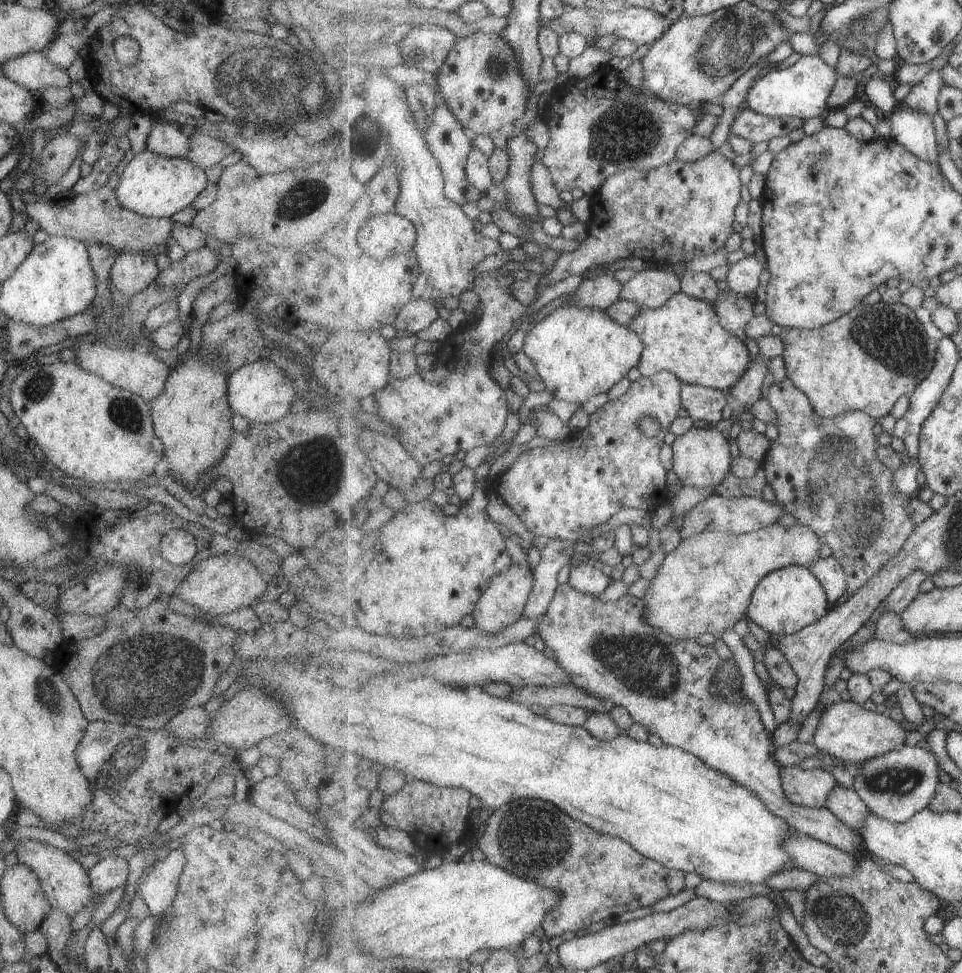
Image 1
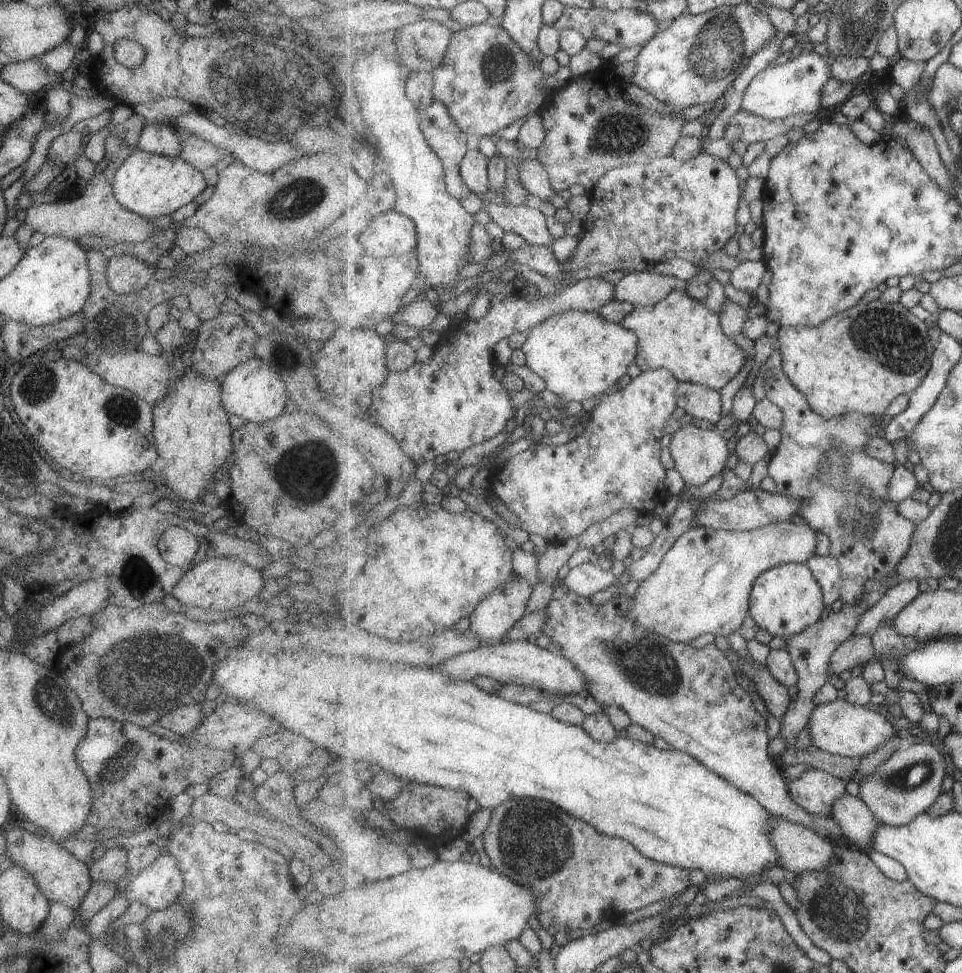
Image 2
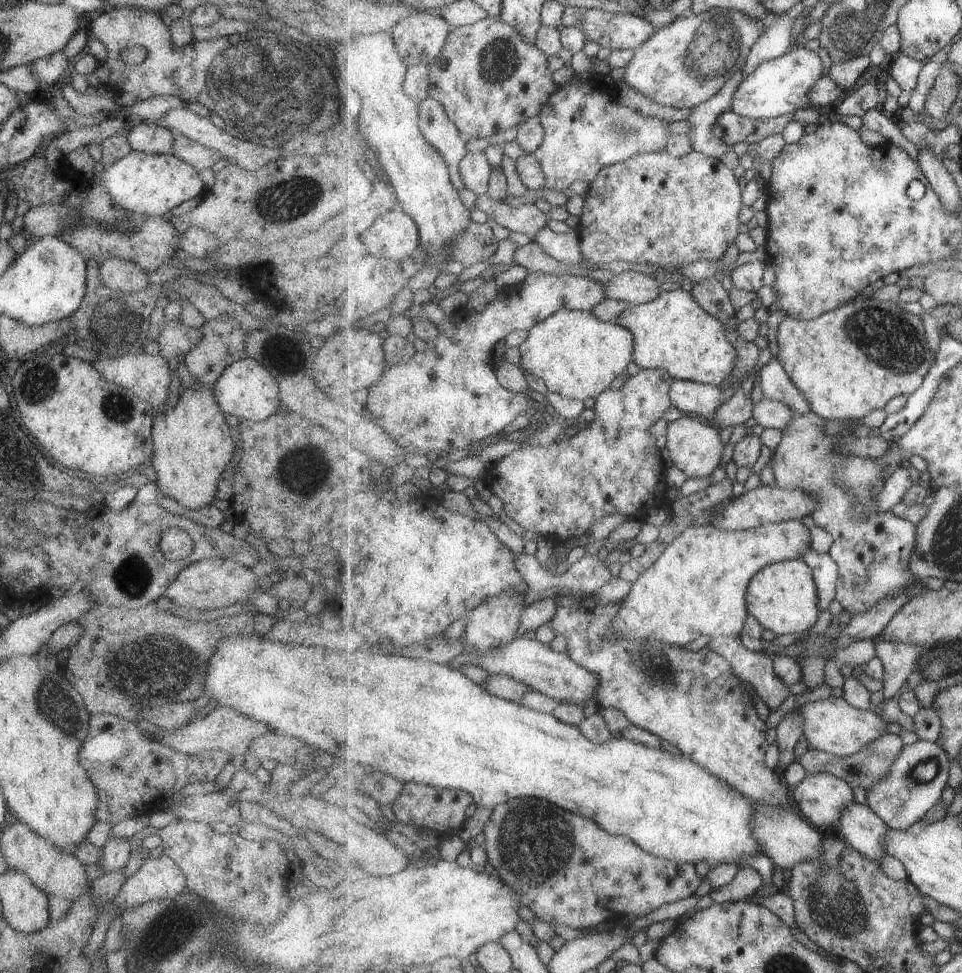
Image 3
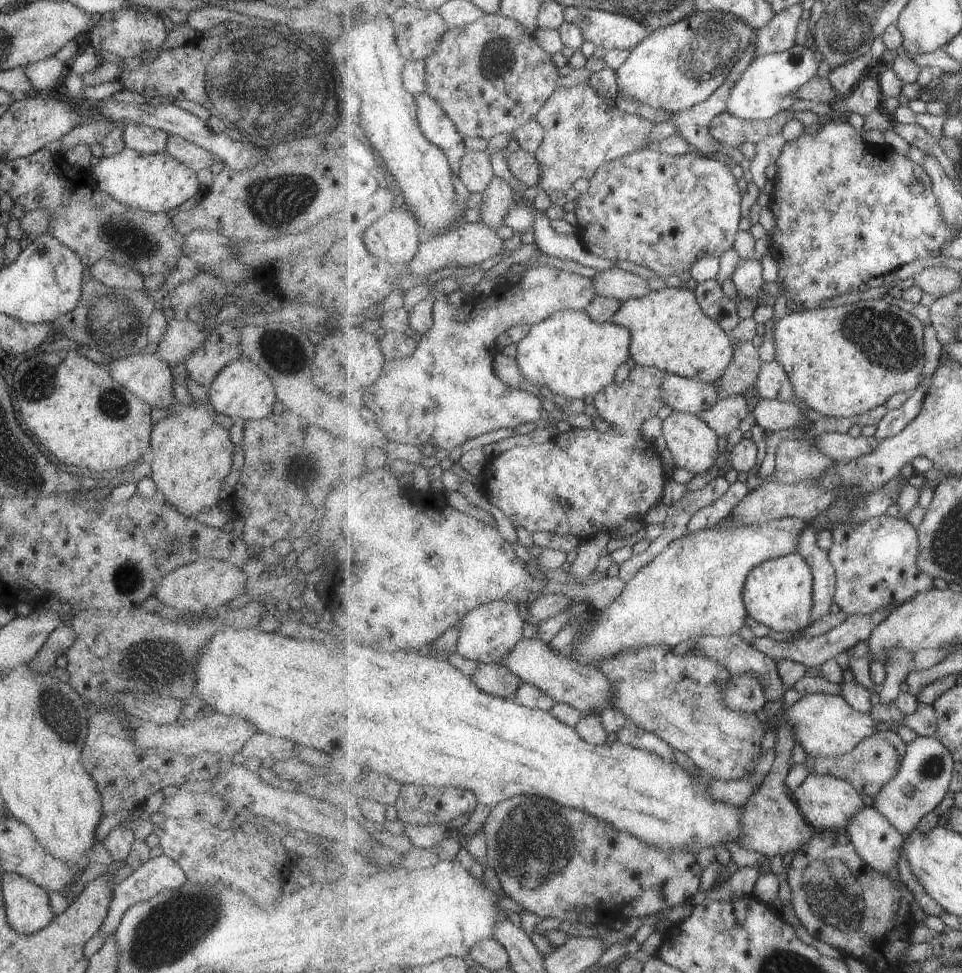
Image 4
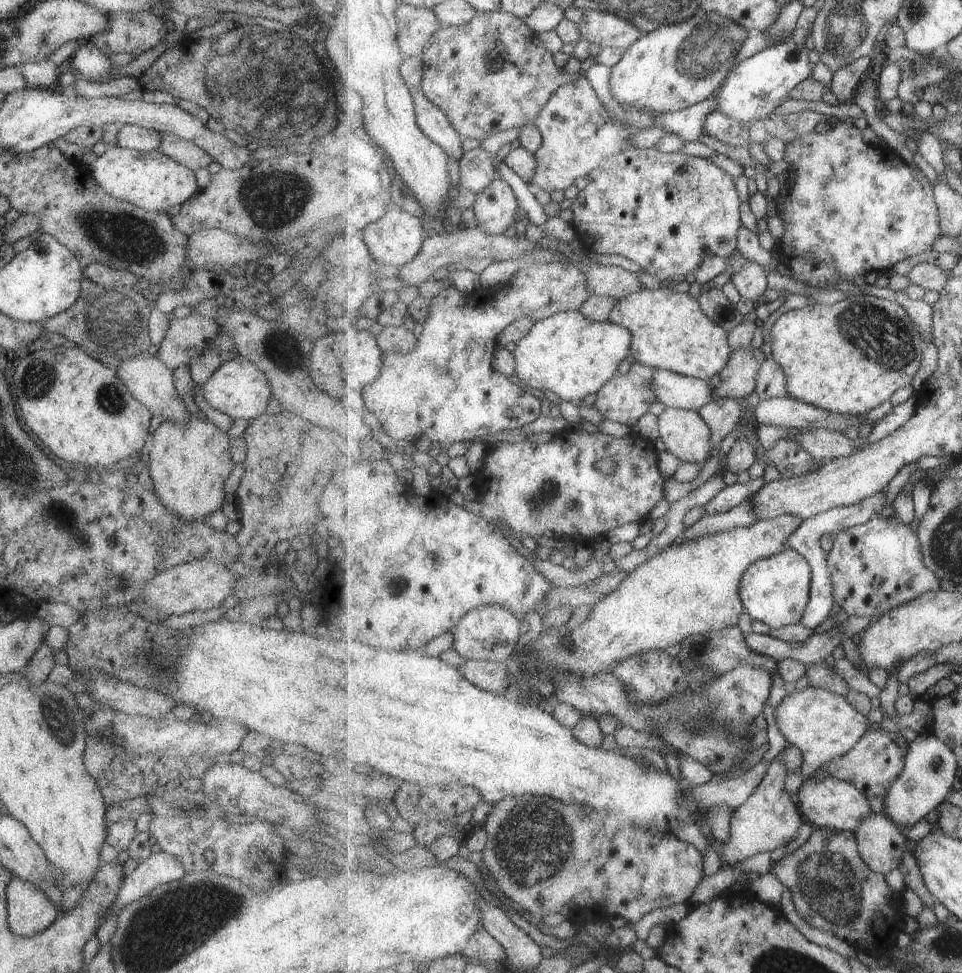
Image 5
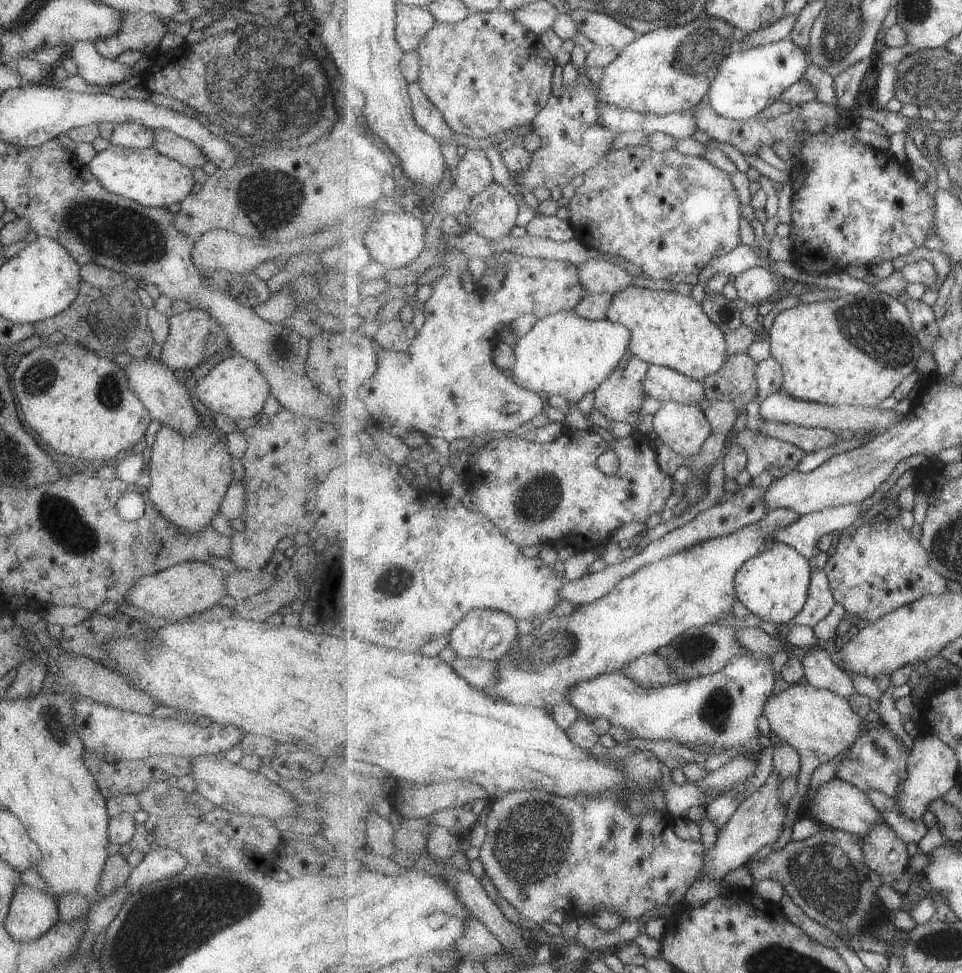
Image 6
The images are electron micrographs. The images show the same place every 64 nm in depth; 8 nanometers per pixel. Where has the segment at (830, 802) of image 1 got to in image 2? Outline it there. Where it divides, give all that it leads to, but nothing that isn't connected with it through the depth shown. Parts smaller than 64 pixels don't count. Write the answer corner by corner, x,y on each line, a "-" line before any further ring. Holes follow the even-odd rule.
843,795
834,804
834,819
842,826
843,836
850,846
870,852
872,836
881,824
862,798

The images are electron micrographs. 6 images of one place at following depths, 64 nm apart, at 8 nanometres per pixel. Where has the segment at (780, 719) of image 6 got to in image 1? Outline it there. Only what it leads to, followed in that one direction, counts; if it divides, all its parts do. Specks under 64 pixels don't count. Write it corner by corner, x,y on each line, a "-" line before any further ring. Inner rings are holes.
842,701
827,706
818,724
814,743
820,751
849,764
862,764
867,759
883,753
897,751
905,746
907,730
886,712
865,710
859,703

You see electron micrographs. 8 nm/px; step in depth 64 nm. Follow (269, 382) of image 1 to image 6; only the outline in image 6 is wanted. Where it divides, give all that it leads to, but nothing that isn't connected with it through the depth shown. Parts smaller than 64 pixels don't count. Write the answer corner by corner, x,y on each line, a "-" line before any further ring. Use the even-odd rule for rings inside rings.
235,354
213,365
203,378
196,381
193,398
196,406
201,406
209,412
219,412
235,421
261,413
268,394
270,394
268,382
262,372
251,361

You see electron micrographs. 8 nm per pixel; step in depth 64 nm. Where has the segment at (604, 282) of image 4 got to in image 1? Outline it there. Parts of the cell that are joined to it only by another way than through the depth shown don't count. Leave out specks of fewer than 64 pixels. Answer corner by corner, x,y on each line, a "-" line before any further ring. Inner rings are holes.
647,266
645,270
637,272
633,278
624,284
620,298
638,302
643,309
656,309
669,302
681,288
682,284
677,274
663,270
661,266

